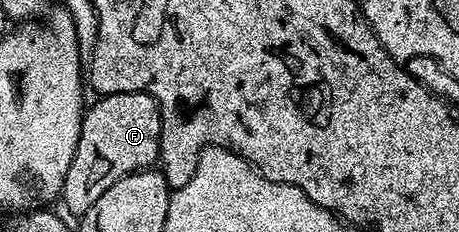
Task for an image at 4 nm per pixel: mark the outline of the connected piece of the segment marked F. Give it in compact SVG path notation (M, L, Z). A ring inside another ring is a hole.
M108 93L97 100L83 112L76 155L72 155L72 167L68 167L60 194L61 204L66 204L67 211L75 215L86 213L112 183L151 168L160 151L162 116L158 104L148 94Z

